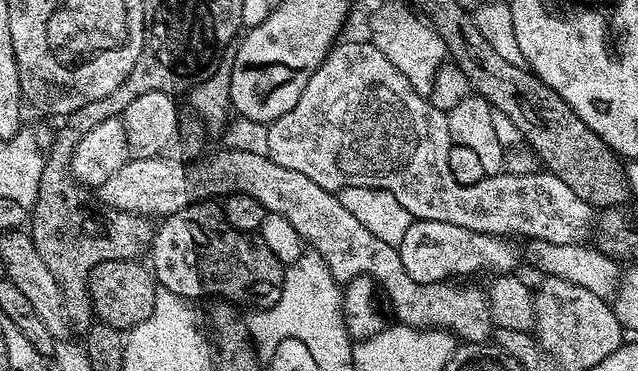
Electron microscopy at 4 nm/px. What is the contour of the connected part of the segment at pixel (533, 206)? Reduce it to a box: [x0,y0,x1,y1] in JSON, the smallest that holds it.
[267,39,596,246]

